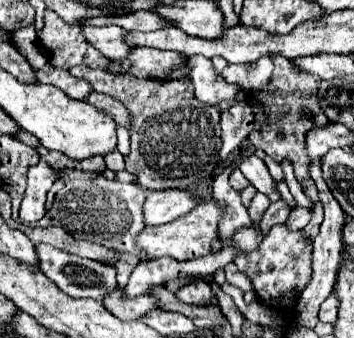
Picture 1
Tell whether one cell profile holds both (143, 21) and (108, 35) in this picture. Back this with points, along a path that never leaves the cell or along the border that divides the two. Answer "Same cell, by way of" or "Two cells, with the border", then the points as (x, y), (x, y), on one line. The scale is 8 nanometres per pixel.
Two cells, with the border (83, 26), (93, 25), (103, 27), (117, 25), (118, 27), (124, 28), (126, 31)

